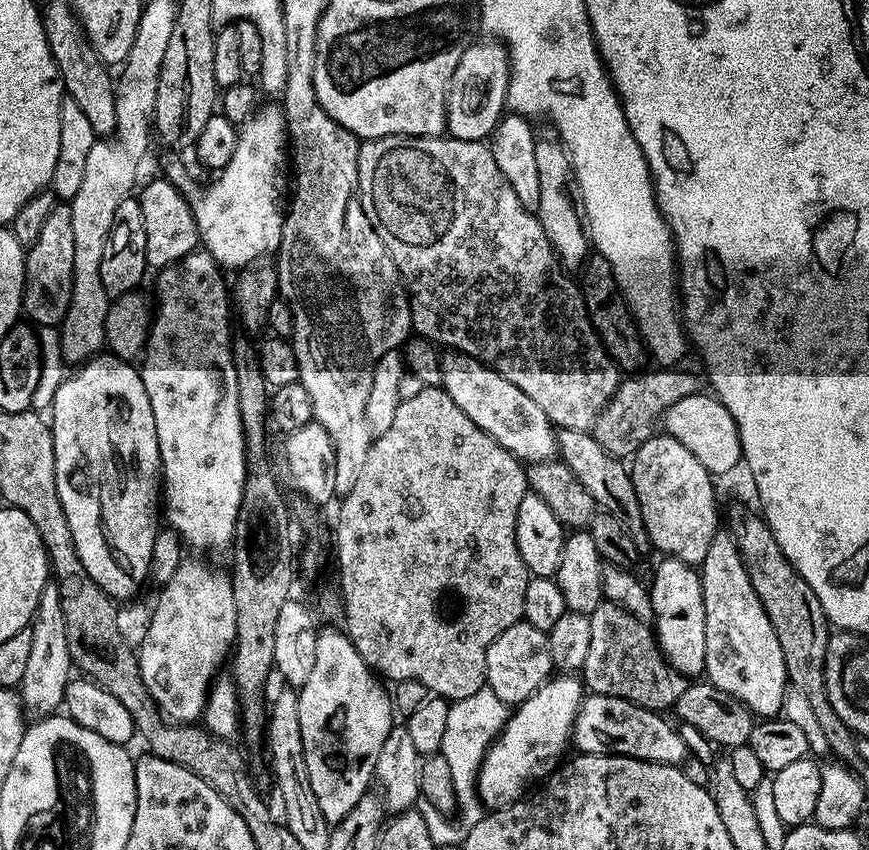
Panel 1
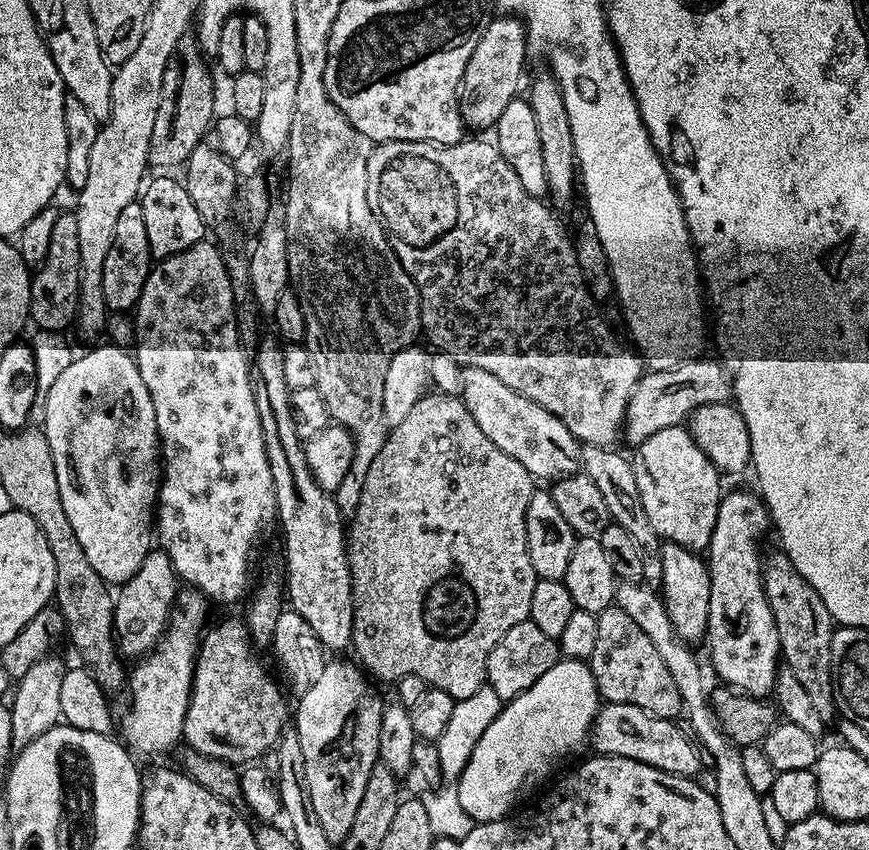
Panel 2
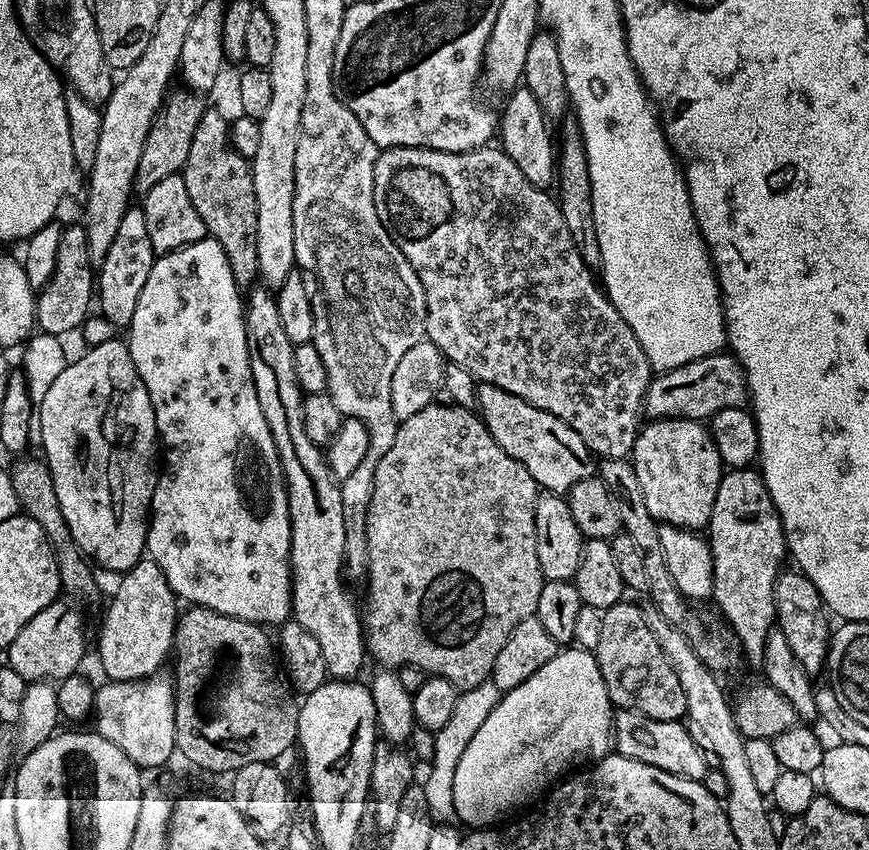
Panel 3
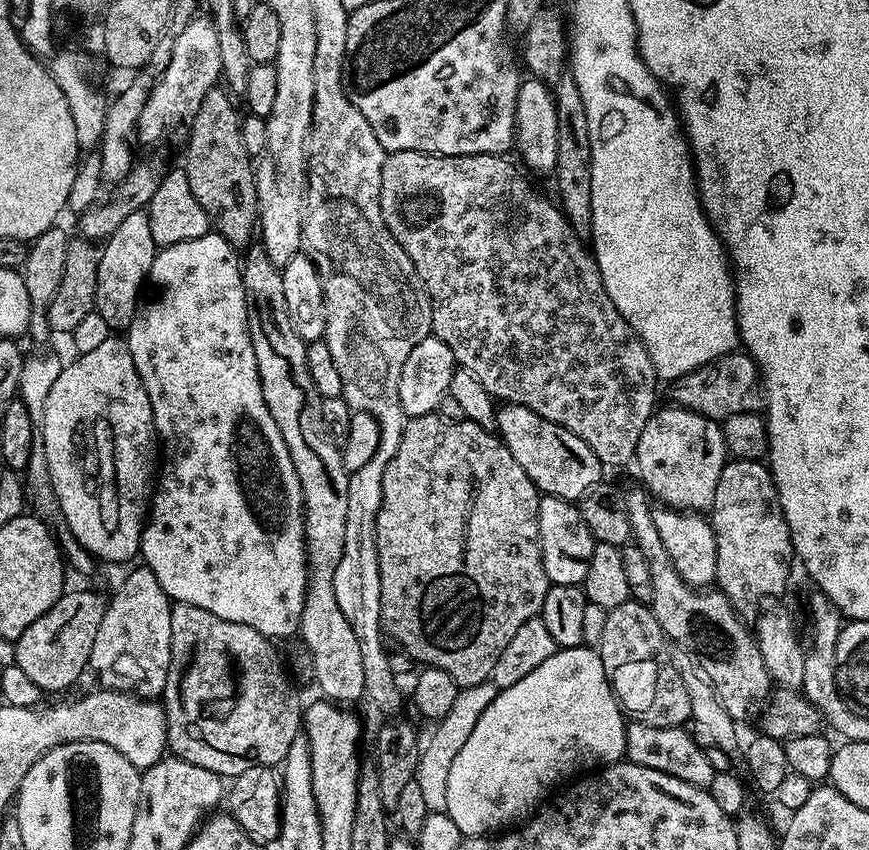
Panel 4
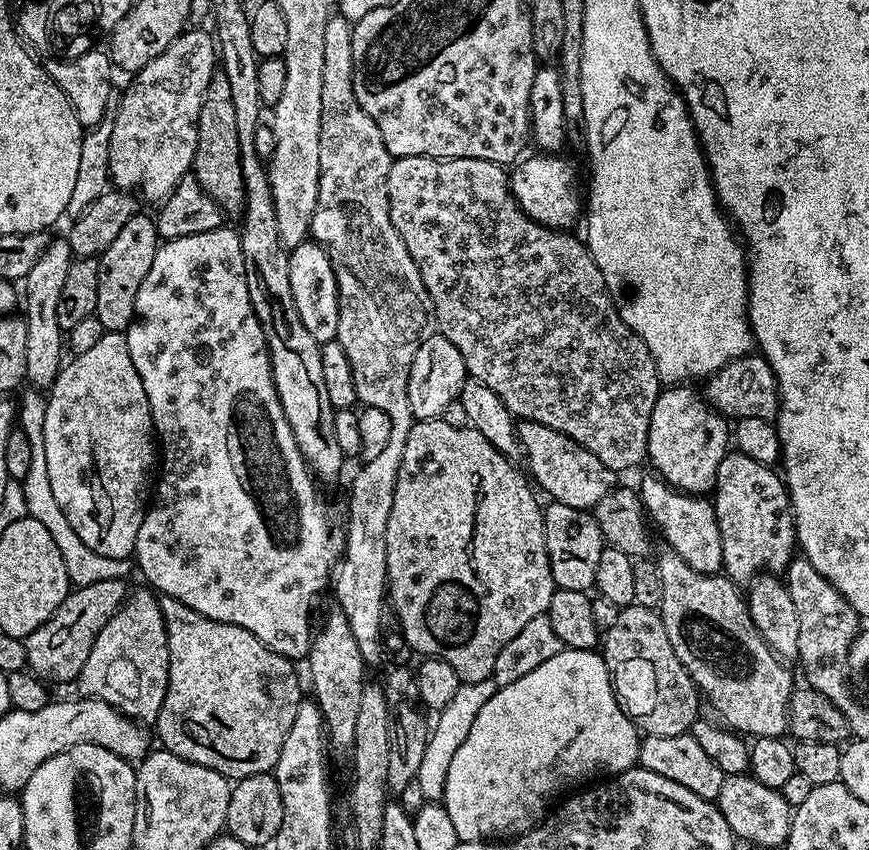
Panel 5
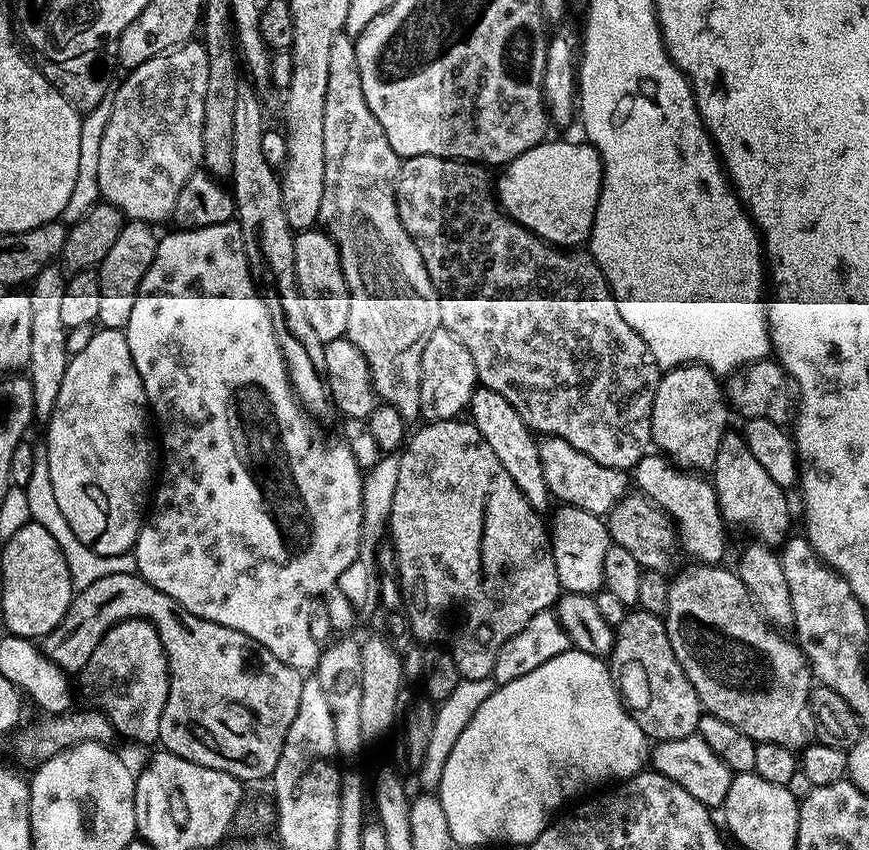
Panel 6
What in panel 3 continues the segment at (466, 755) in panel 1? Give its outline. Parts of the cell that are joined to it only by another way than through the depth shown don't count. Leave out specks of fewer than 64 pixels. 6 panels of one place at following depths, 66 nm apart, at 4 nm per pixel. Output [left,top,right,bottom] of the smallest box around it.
[422,678,501,822]

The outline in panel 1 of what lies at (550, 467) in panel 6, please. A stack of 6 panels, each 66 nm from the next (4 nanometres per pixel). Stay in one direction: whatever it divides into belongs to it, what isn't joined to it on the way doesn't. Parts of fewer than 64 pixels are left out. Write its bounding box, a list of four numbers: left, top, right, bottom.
[440,350,557,462]

